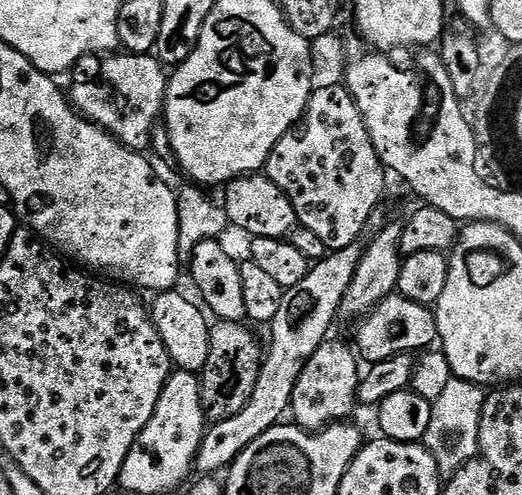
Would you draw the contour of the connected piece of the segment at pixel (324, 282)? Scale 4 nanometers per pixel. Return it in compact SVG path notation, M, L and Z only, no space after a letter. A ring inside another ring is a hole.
M358 240L352 242L347 248L332 251L328 256L314 261L311 269L307 272L307 276L303 280L299 280L299 284L288 287L285 291L283 303L279 306L278 315L275 320L269 323L271 330L271 346L267 348L267 353L262 363L259 382L255 384L255 390L252 393L251 400L248 401L247 408L243 408L238 416L231 420L216 422L206 429L206 434L200 444L200 450L197 453L195 468L201 474L217 474L219 470L224 471L232 465L234 459L241 454L243 448L258 439L263 432L271 427L278 425L284 418L283 414L288 413L292 407L295 384L298 383L299 376L302 375L303 368L306 366L307 360L315 354L315 352L327 340L328 334L334 320L337 320L340 313L343 296L347 293L347 288L351 285L351 280L355 277L356 268L363 259L366 243Z

